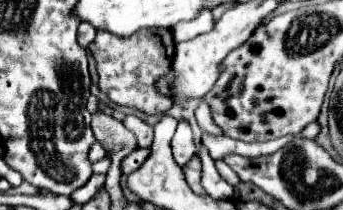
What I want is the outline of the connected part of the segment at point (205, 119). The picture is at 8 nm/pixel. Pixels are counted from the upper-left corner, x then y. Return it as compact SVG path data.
M205 100L195 110L195 116L197 116L197 122L199 122L201 130L205 130L207 134L213 134L213 136L221 136L221 130L219 130L219 126L215 126L211 110L209 110L209 104Z

